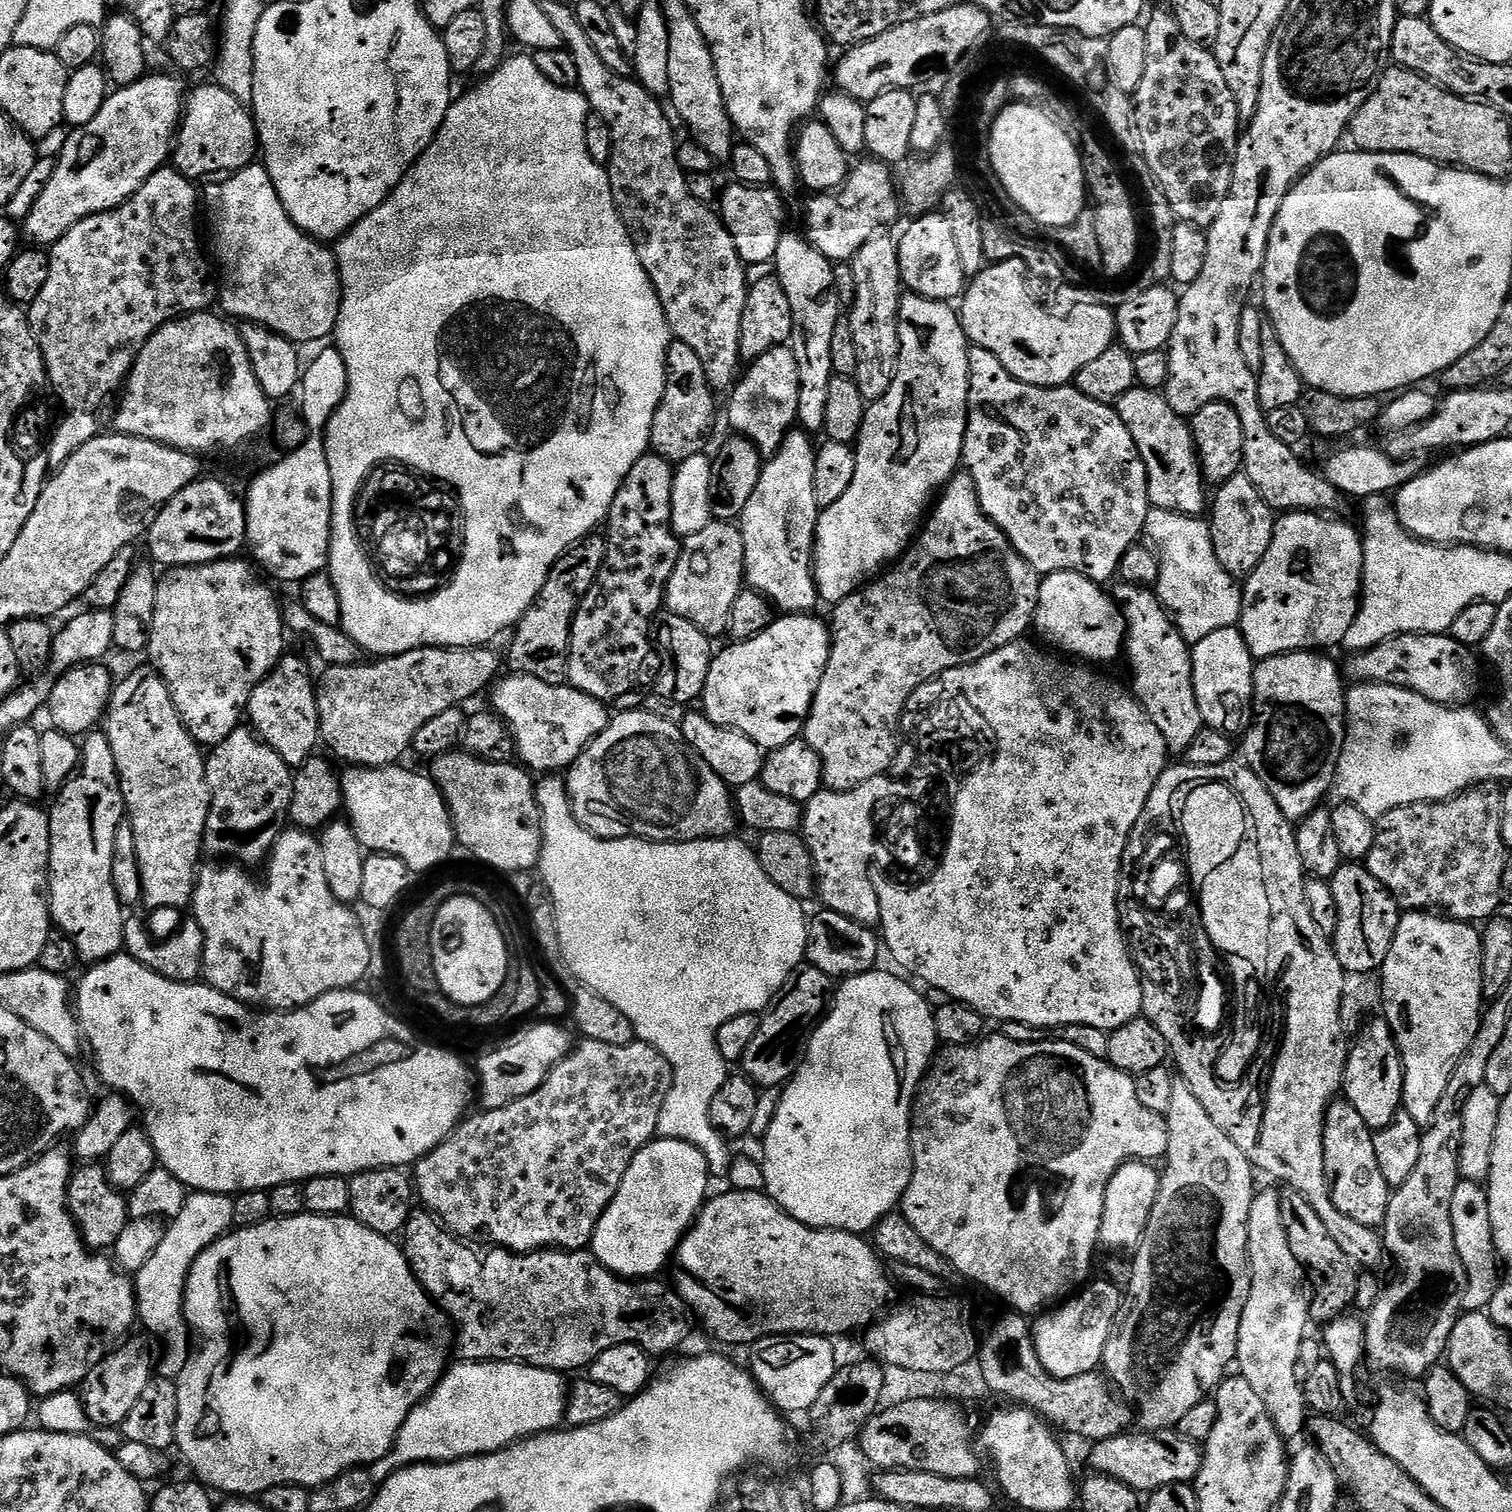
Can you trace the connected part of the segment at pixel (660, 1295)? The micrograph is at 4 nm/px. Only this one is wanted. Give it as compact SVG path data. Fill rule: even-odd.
M427 1210L413 1211L408 1219L407 1227L402 1232L402 1247L404 1255L408 1257L408 1264L412 1268L412 1273L420 1279L420 1285L427 1290L440 1306L440 1311L445 1317L449 1316L454 1323L460 1327L458 1332L458 1348L460 1344L459 1359L464 1362L515 1362L517 1364L529 1364L532 1368L545 1368L551 1372L569 1374L575 1368L587 1369L599 1354L604 1350L622 1344L641 1344L648 1354L654 1358L659 1358L672 1350L677 1351L679 1346L692 1329L692 1323L688 1320L688 1307L681 1298L679 1292L673 1287L668 1287L654 1278L640 1280L634 1283L629 1279L620 1277L602 1266L599 1259L593 1256L588 1250L541 1250L538 1252L510 1252L506 1248L493 1247L493 1252L488 1252L485 1256L479 1256L472 1248L467 1248L453 1233L449 1232L437 1217Z

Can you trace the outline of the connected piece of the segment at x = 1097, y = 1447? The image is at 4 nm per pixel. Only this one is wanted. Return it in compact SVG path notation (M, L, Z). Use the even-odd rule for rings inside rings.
M1129 1430L1119 1436L1095 1441L1091 1445L1088 1464L1093 1473L1118 1478L1141 1494L1157 1492L1162 1486L1195 1481L1204 1461L1201 1445L1178 1433L1176 1430L1161 1430L1155 1434L1147 1430Z

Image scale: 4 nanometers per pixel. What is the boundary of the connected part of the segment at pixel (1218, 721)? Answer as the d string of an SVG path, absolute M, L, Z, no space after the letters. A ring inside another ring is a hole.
M1239 627L1214 630L1192 648L1192 681L1205 725L1233 738L1250 727L1250 657Z

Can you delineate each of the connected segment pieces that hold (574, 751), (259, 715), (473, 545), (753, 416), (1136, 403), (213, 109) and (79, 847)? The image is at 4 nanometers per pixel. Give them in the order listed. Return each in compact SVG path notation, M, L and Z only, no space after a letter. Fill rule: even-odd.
M505 675L491 689L491 707L510 727L511 739L516 739L516 748L520 751L519 759L533 773L556 774L571 768L584 747L606 730L610 719L609 705L567 683L547 684L536 677L539 675L528 675L532 676Z
M285 654L262 683L256 685L246 709L247 719L257 736L269 744L288 767L295 770L310 759L321 743L316 684L308 677L308 664L300 656Z
M512 56L501 62L495 70L487 73L484 80L477 88L472 88L464 97L453 99L448 108L446 118L442 126L436 132L436 137L430 142L430 146L416 159L412 169L402 178L402 182L366 218L358 223L343 236L339 237L334 244L334 255L336 266L340 269L340 313L336 319L336 331L334 333L334 347L342 354L346 362L346 374L348 375L348 393L338 406L338 410L330 418L328 427L323 433L324 445L326 446L326 458L330 462L330 478L332 479L332 537L328 547L328 567L326 569L331 576L334 586L338 590L338 600L342 602L342 614L340 624L344 632L358 642L358 646L365 652L373 652L376 658L386 656L397 656L403 652L409 652L415 648L470 648L473 646L488 646L493 643L499 632L507 628L515 629L527 617L536 599L540 597L542 586L546 586L548 576L552 573L552 567L569 552L574 545L585 540L587 536L593 535L596 528L608 519L608 511L630 470L649 451L652 442L652 427L654 426L654 414L660 405L660 399L664 393L664 371L666 370L666 354L668 345L674 337L669 329L664 311L660 305L660 299L656 288L652 285L652 279L646 274L642 262L636 253L636 247L632 241L632 233L624 219L620 217L620 211L616 209L614 194L610 186L608 169L603 164L594 162L586 150L586 118L590 115L588 99L583 92L576 88L563 88L554 86L542 70L538 70L535 59L528 56ZM364 556L372 562L374 570L382 578L384 588L372 580L372 572L368 572L368 564L364 564ZM408 590L412 596L416 596L422 604L400 604L400 600L392 600L390 594L402 594Z
M781 346L762 354L743 369L727 397L731 431L754 442L761 457L770 458L782 446L782 442L797 423L799 393L798 362L791 347Z
M1137 386L1126 390L1126 394L1122 394L1122 398L1116 400L1114 407L1120 413L1122 422L1126 422L1126 430L1130 430L1140 451L1142 462L1148 467L1149 505L1153 508L1165 508L1171 512L1180 512L1183 516L1200 516L1203 513L1203 508L1204 511L1206 508L1206 496L1204 500L1206 481L1204 473L1200 471L1200 458L1189 421L1173 410L1170 402L1164 397L1163 391L1155 388Z
M215 82L200 84L186 96L184 115L176 133L171 163L185 178L200 182L203 176L216 178L219 172L240 172L254 163L260 148L260 137L256 135L256 121L246 105L238 102L230 91Z
M97 730L88 733L82 740L82 759L78 774L73 775L72 779L59 789L56 805L50 808L48 821L50 822L50 866L48 867L48 907L52 909L53 925L63 935L71 938L74 946L78 950L81 961L99 962L108 960L112 956L117 955L124 948L124 922L126 919L125 905L121 904L118 894L114 890L114 854L116 853L116 835L120 829L120 825L125 823L126 809L124 807L124 796L120 792L120 775L116 772L116 763L114 762L114 754L112 747L108 741L107 731Z

